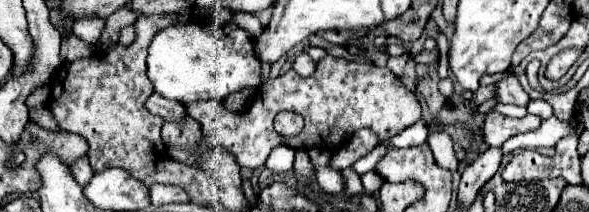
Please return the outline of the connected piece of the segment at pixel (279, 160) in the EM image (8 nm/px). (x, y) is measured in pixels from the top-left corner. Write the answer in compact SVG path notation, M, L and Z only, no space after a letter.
M280 146L278 150L274 148L272 154L266 160L266 168L276 172L276 174L284 174L290 172L294 166L294 150L288 146Z

